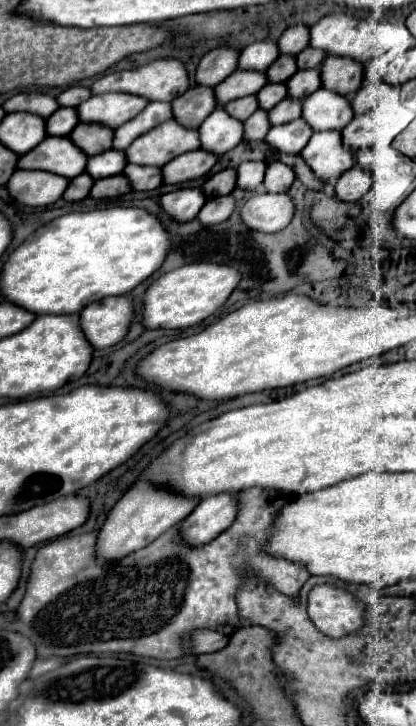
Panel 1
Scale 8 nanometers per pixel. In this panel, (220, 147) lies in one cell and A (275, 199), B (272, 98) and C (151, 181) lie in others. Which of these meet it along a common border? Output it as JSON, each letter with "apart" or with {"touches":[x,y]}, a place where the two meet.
{"A":"apart","B":"apart","C":"apart"}

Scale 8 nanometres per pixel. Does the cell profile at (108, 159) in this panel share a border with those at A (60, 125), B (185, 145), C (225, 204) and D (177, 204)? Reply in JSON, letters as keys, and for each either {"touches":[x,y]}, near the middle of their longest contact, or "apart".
{"A":"apart","B":{"touches":[125,156]},"C":"apart","D":"apart"}

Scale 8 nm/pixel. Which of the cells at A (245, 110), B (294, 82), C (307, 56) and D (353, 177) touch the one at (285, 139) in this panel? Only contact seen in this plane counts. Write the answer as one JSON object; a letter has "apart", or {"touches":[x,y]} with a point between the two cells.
{"A":"apart","B":"apart","C":"apart","D":"apart"}

